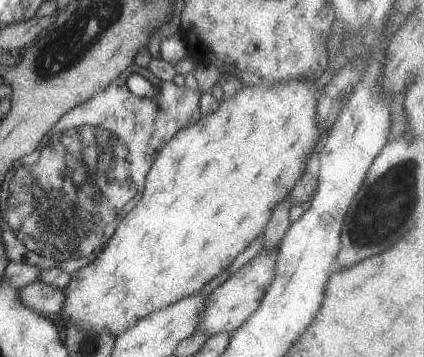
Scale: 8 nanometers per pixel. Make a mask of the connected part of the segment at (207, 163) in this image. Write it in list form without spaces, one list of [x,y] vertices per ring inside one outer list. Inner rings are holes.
[[[290,79],[275,84],[263,82],[259,86],[244,85],[234,96],[224,96],[213,114],[203,116],[195,124],[179,129],[167,141],[167,144],[159,149],[145,175],[141,198],[115,227],[105,248],[89,264],[72,273],[71,280],[61,289],[64,301],[57,317],[65,324],[74,324],[78,329],[103,331],[116,337],[145,315],[165,308],[191,293],[199,292],[212,278],[224,271],[233,262],[235,256],[264,230],[275,205],[289,194],[304,170],[306,156],[310,154],[312,146],[319,136],[319,127],[316,123],[318,121],[316,102],[322,92],[315,88],[314,83],[313,80]]]

